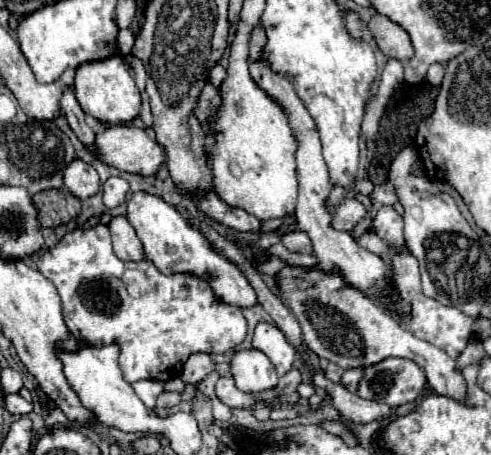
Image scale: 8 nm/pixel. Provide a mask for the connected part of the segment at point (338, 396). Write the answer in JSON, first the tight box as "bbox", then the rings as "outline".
{"bbox":[312,372,396,424],"outline":[[[322,372],[314,374],[312,380],[314,380],[314,386],[320,386],[320,388],[328,390],[328,394],[330,394],[330,398],[332,398],[332,402],[334,402],[334,408],[336,408],[342,416],[346,416],[348,420],[352,420],[352,422],[366,424],[366,422],[372,422],[372,420],[390,418],[390,416],[396,412],[396,408],[392,408],[392,406],[388,406],[388,404],[364,400],[364,398],[360,398],[358,394],[348,392],[342,384],[330,382]]]}

